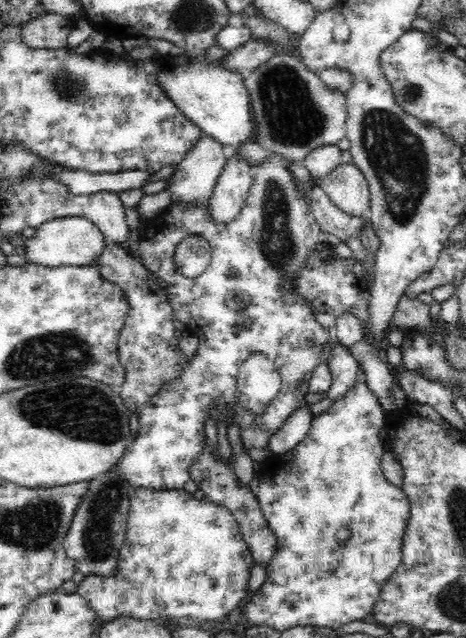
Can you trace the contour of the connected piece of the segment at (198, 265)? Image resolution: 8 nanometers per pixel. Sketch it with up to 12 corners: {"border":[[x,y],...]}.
{"border":[[188,236],[177,245],[174,266],[195,278],[208,269],[208,240]]}

